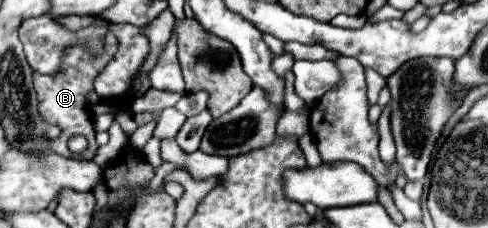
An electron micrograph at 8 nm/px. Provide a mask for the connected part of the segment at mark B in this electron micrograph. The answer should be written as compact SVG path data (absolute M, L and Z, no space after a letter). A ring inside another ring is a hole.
M108 30L106 32L106 50L98 60L88 60L84 50L74 48L74 50L70 50L70 60L66 60L66 70L62 74L58 74L56 78L34 72L34 88L38 94L38 112L42 114L44 122L60 128L60 136L56 140L50 140L50 144L48 144L52 152L70 156L70 158L78 158L78 160L92 160L96 156L98 142L96 142L96 130L94 130L94 116L92 116L90 106L86 106L86 94L94 90L94 74L98 74L98 70L102 70L102 66L106 66L106 62L110 62L110 56L114 58L116 50L118 50L118 40ZM76 134L86 136L90 142L90 148L84 154L72 154L66 146L68 138L72 138Z

